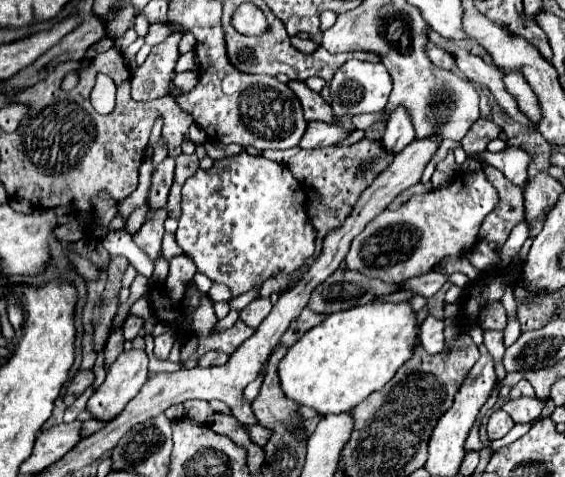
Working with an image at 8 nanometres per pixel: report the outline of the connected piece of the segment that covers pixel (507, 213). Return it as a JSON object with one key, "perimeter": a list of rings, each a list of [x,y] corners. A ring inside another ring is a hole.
{"perimeter":[[[481,163],[483,173],[487,175],[489,183],[499,191],[499,203],[493,213],[489,213],[479,229],[479,239],[489,241],[497,245],[497,251],[505,245],[511,229],[523,221],[525,217],[525,205],[523,205],[523,193],[519,185],[513,185],[499,169]]]}

